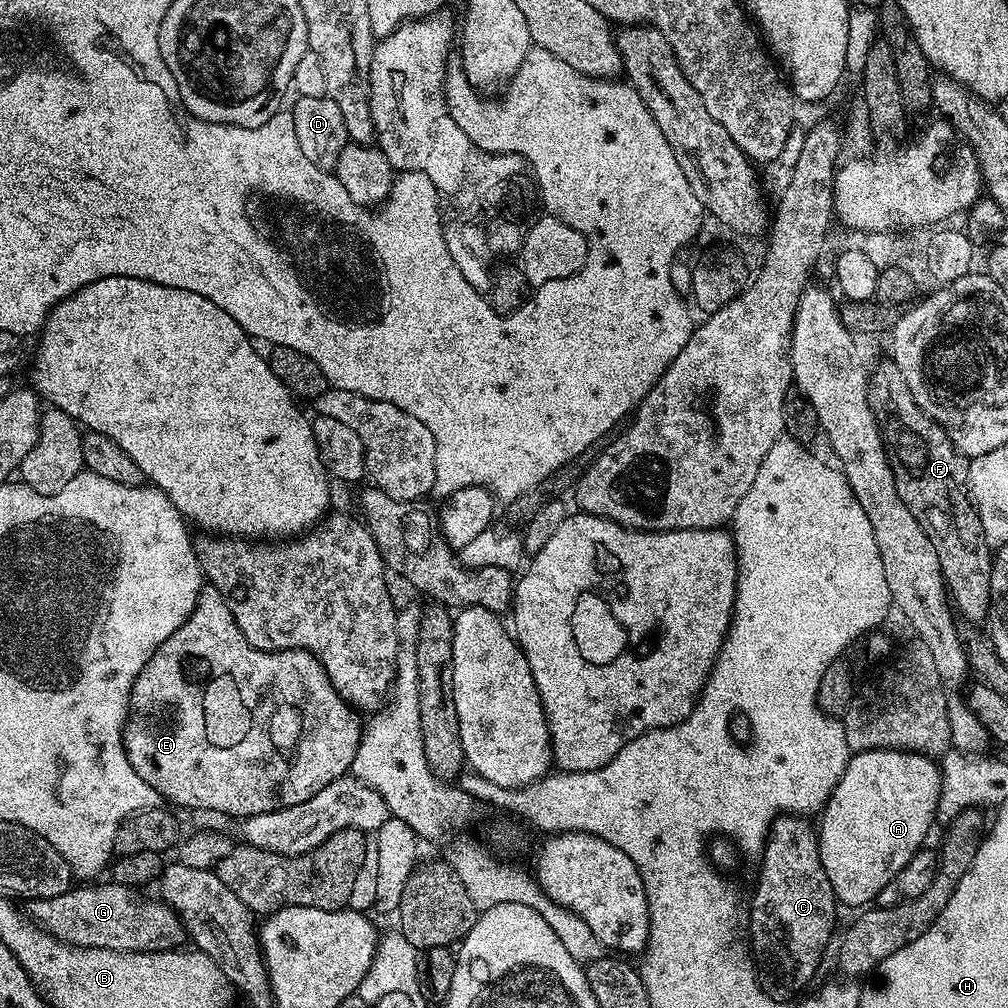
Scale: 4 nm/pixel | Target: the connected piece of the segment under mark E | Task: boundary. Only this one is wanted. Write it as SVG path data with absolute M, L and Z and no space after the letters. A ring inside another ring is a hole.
M205 583L186 622L182 622L182 626L178 626L178 630L174 630L174 634L170 634L170 638L166 638L158 650L154 650L150 662L146 662L142 674L138 674L134 682L128 699L128 721L124 724L124 753L130 758L134 770L138 770L137 777L142 778L143 783L150 782L150 786L154 786L154 790L158 790L160 797L169 805L181 804L184 808L201 808L204 812L221 812L224 816L243 818L266 814L286 806L298 806L298 802L314 798L322 786L330 786L330 782L345 775L351 769L354 754L360 745L362 720L360 724L359 718L352 705L340 697L328 675L322 671L319 656L301 648L267 652L250 646L242 630L238 630L234 614L230 614L230 606L226 606L222 594L218 594L214 585Z

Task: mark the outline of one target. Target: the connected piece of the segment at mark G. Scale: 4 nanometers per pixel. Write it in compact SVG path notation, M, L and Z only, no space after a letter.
M100 882L85 883L88 884L85 888L73 886L66 894L58 894L58 898L27 901L27 915L35 920L39 928L76 948L109 948L115 952L171 952L183 945L180 943L186 940L184 924L180 915L163 900L139 900L133 889L126 888L123 884L96 883Z

